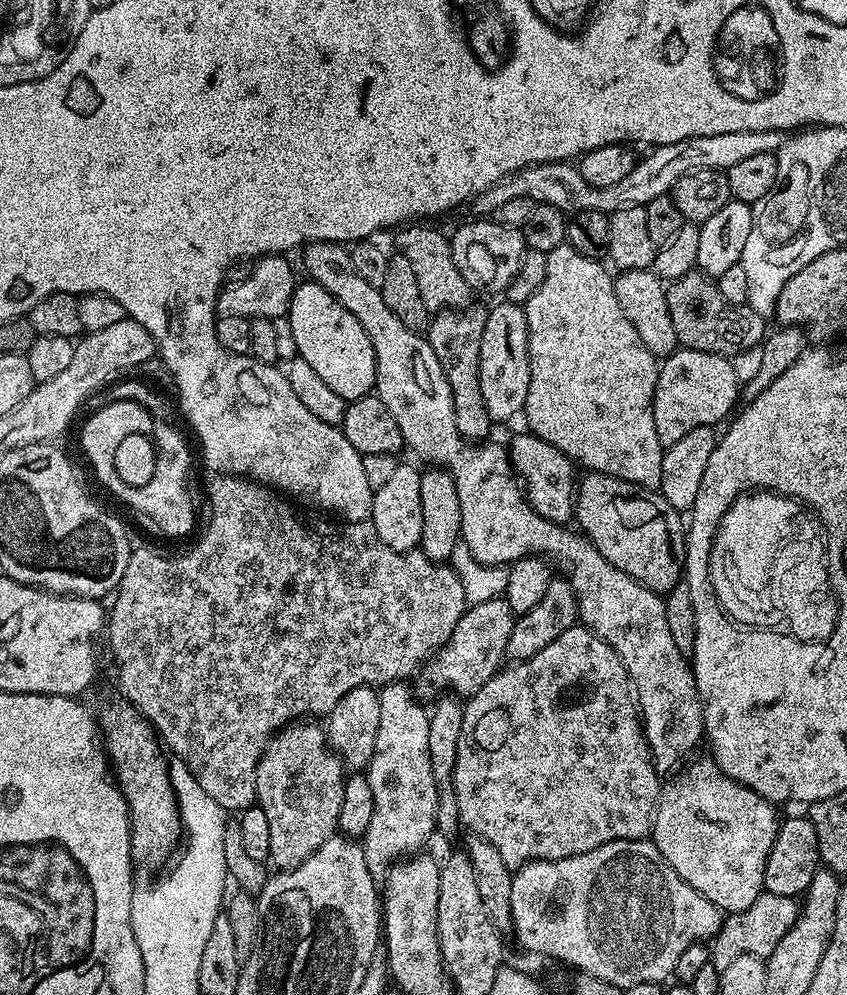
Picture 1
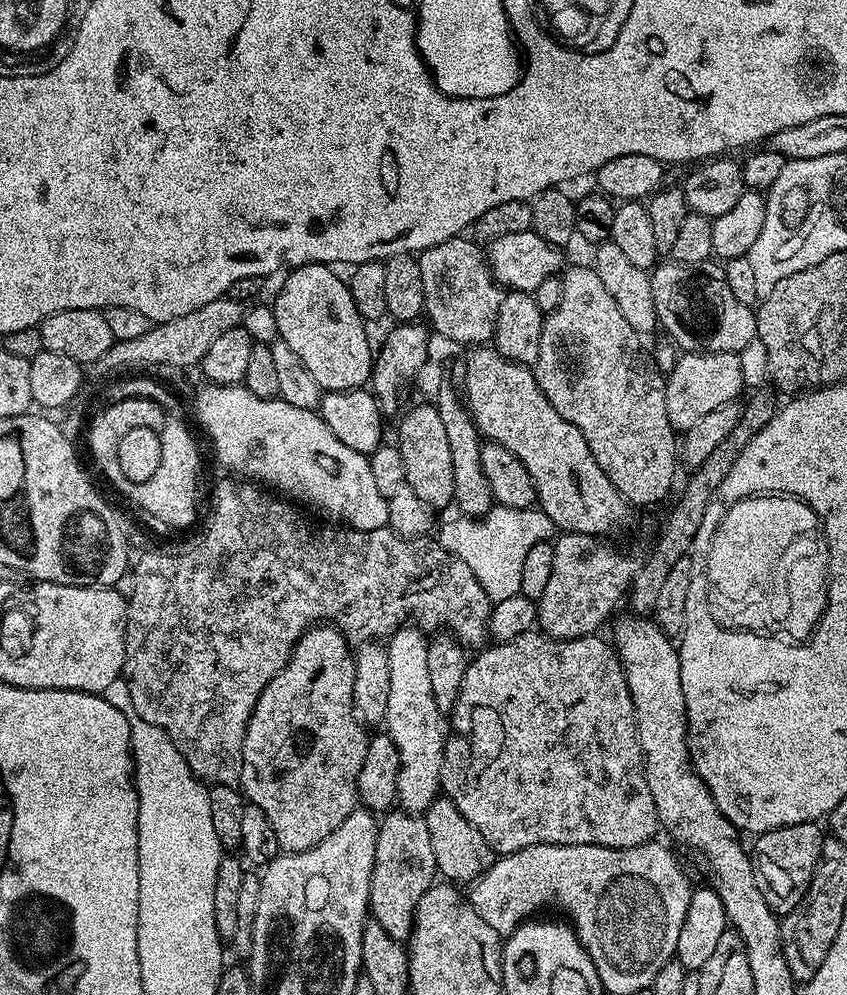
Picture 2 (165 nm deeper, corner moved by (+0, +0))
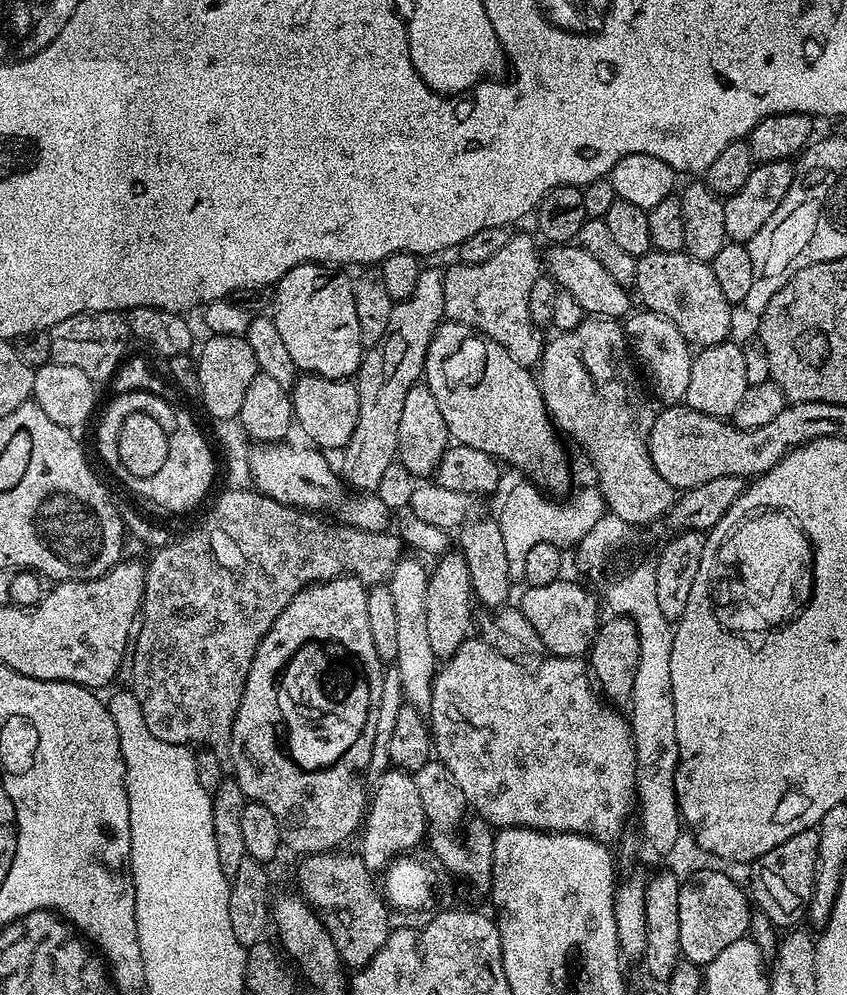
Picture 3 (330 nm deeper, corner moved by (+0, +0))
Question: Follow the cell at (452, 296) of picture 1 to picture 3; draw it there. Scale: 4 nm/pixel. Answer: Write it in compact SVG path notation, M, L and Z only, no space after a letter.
M516 232L510 236L506 246L486 262L481 264L456 262L452 269L444 272L445 317L451 323L465 324L467 328L474 328L482 335L489 336L494 342L503 346L510 354L510 358L514 358L514 362L518 362L523 368L539 365L546 345L546 336L540 333L543 331L534 323L530 314L530 290L542 274L542 252L536 249L537 237L533 236Z

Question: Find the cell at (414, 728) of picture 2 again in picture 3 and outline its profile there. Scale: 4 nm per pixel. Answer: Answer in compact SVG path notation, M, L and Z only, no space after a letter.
M405 555L401 558L387 581L396 608L398 654L394 661L394 669L401 678L401 693L405 701L415 708L428 710L432 706L432 679L438 671L438 661L430 646L426 630L426 590L429 569L426 564L424 568L423 559L412 556Z

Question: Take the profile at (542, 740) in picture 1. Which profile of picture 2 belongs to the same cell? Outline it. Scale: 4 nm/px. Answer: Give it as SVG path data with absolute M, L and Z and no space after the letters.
M533 630L531 632L524 632L513 640L493 643L491 645L493 648L491 646L485 647L483 650L477 651L469 659L466 678L462 678L462 690L458 694L458 702L450 713L450 731L447 733L444 741L444 765L442 766L442 774L440 775L440 786L443 795L447 799L452 800L454 806L458 806L458 810L462 810L462 818L466 818L466 822L470 822L470 826L474 826L474 830L478 830L478 834L482 834L482 838L486 838L486 842L492 847L493 853L505 854L522 850L526 846L538 846L539 844L593 844L594 846L602 846L603 848L629 848L630 846L649 843L655 837L652 835L658 832L654 794L650 794L650 786L646 782L644 755L640 749L640 739L638 738L638 730L636 729L634 702L630 698L630 690L624 677L624 668L620 664L620 658L616 654L615 647L607 639L604 639L605 641L600 639L599 635L594 635L574 638L573 640L554 640L551 636L545 636L539 630Z

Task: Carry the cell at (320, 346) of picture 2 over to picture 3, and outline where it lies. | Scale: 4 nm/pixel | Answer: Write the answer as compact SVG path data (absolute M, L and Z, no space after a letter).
M300 264L296 268L291 268L281 280L276 281L276 301L270 309L274 326L278 326L278 334L284 339L290 358L294 358L297 369L304 374L325 376L331 380L355 377L366 351L358 330L358 310L354 310L353 281L347 280L340 272L343 271L333 270L322 264Z

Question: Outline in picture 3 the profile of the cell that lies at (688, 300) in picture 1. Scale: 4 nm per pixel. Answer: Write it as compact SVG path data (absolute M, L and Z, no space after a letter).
M650 251L636 261L636 283L634 285L635 295L638 297L647 311L654 314L662 314L688 339L689 345L697 349L709 348L715 344L723 344L729 339L732 332L733 305L726 302L726 294L718 286L714 279L714 270L711 263L689 256L687 252L658 252Z

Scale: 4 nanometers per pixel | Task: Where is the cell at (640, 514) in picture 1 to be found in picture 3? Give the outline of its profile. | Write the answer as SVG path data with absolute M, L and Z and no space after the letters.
M445 322L440 325L440 329L436 332L436 336L430 342L430 350L426 354L426 362L424 363L423 383L428 385L430 394L434 394L434 399L438 401L438 410L442 410L442 418L448 427L448 435L455 443L465 444L466 446L474 446L474 450L482 450L486 454L495 456L497 461L503 462L505 465L513 464L516 468L521 468L525 472L527 479L535 484L537 488L548 494L556 494L552 492L564 492L572 484L572 472L568 469L568 456L564 453L564 444L561 433L552 422L552 416L548 412L548 407L544 401L544 395L540 389L539 379L534 375L532 368L523 368L518 362L514 362L514 358L510 358L510 354L498 342L494 342L489 336L484 336L474 328L467 328L465 324L454 324Z

